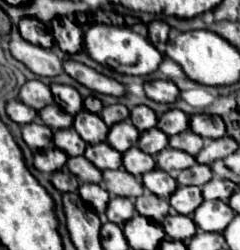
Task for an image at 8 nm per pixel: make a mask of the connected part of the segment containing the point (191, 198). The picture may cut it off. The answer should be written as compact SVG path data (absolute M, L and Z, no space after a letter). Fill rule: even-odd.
M178 187L172 193L172 207L182 215L194 215L194 211L202 205L202 189L200 187Z

